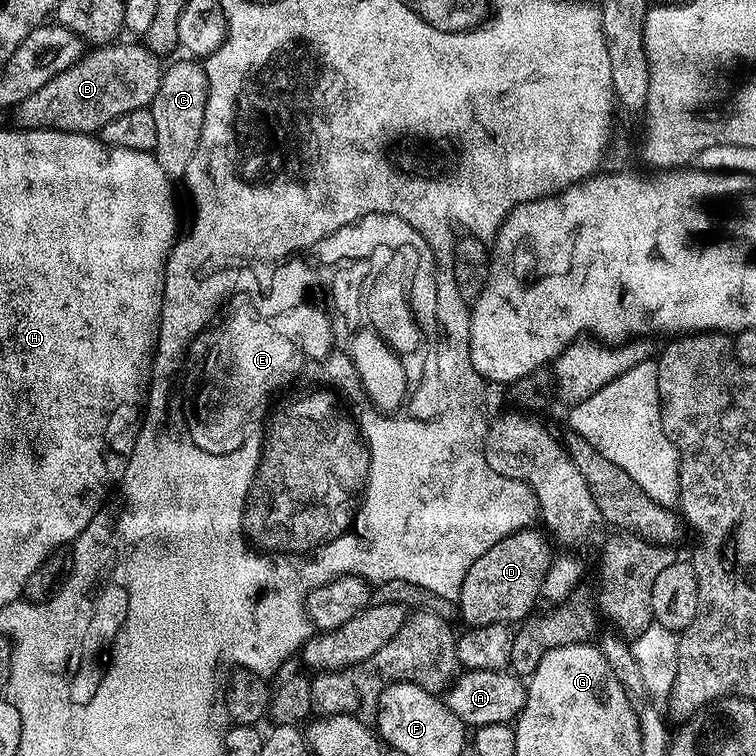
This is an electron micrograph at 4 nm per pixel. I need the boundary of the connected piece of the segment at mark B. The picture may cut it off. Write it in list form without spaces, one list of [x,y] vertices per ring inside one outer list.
[[[121,42],[106,44],[103,46],[93,47],[91,50],[85,51],[84,57],[80,59],[74,66],[70,66],[70,70],[62,70],[62,74],[58,74],[58,78],[50,78],[50,82],[46,82],[46,86],[42,86],[42,90],[38,90],[34,94],[30,94],[30,98],[26,98],[26,102],[22,102],[14,110],[17,125],[20,128],[49,128],[55,132],[83,132],[85,134],[96,134],[102,126],[106,126],[106,122],[114,122],[114,118],[118,118],[118,114],[130,114],[130,110],[138,110],[151,105],[154,94],[158,94],[158,86],[164,77],[165,65],[162,63],[161,57],[155,56],[153,52],[140,42],[132,42],[136,44],[120,44]]]

